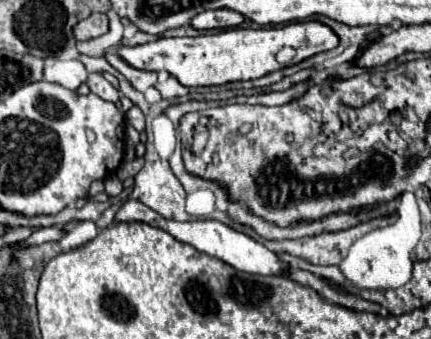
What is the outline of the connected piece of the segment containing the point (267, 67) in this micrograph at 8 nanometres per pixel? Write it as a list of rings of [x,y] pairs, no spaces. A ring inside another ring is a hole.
[[[298,21],[288,23],[284,27],[272,29],[226,29],[210,35],[198,37],[172,37],[172,39],[156,39],[152,43],[136,45],[136,47],[118,47],[118,55],[132,67],[142,71],[168,71],[182,85],[224,85],[230,81],[248,81],[264,77],[272,71],[278,71],[280,65],[276,61],[276,53],[282,47],[294,47],[296,57],[294,63],[300,63],[316,53],[330,51],[338,45],[338,37],[334,31],[318,21]]]

